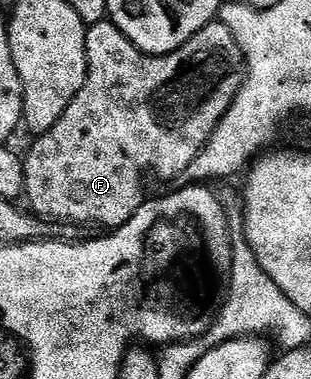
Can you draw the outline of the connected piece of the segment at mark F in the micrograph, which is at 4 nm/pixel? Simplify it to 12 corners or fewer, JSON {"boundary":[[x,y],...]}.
{"boundary":[[218,20],[169,54],[88,27],[88,75],[23,159],[49,222],[119,228],[242,88]]}

